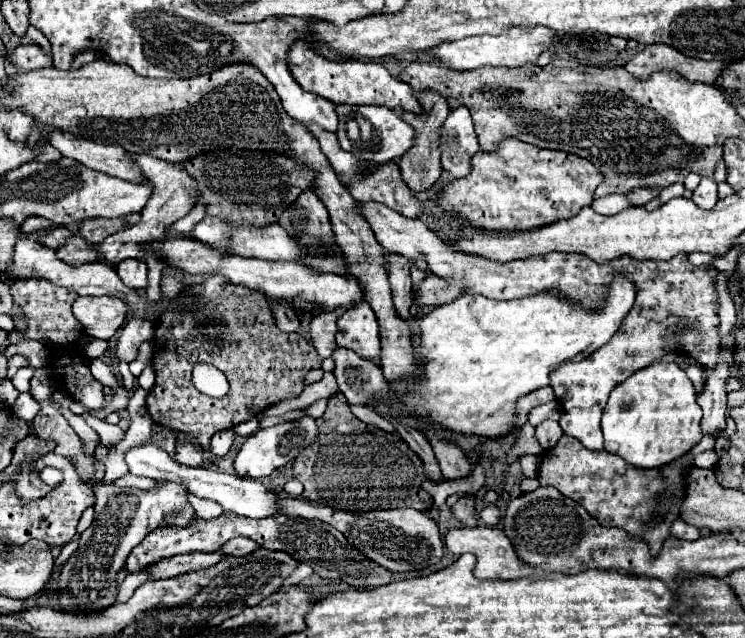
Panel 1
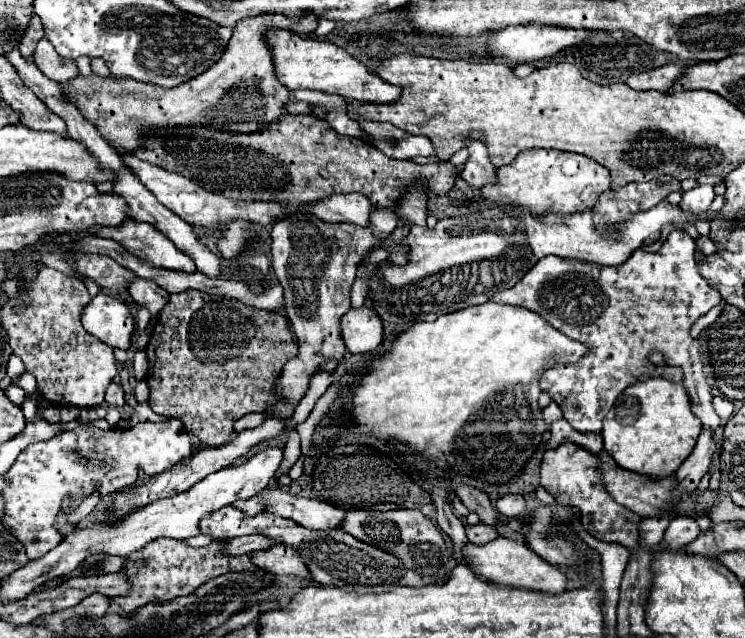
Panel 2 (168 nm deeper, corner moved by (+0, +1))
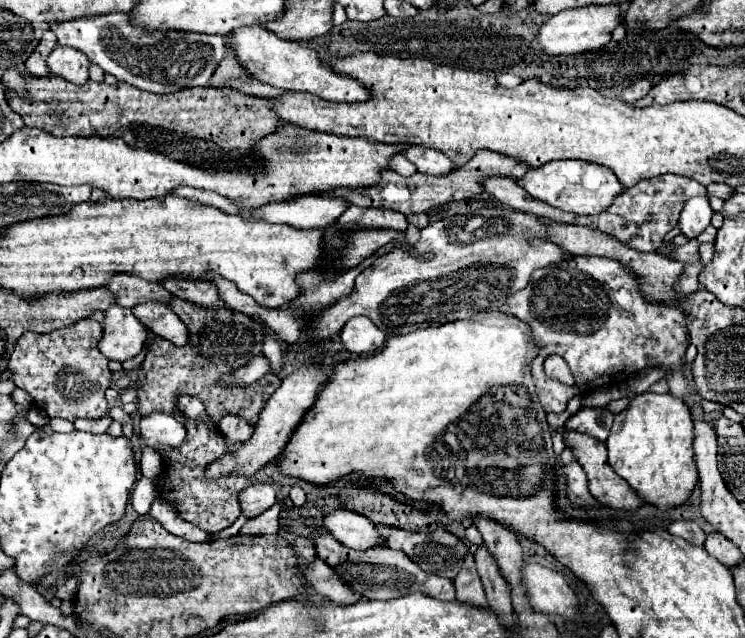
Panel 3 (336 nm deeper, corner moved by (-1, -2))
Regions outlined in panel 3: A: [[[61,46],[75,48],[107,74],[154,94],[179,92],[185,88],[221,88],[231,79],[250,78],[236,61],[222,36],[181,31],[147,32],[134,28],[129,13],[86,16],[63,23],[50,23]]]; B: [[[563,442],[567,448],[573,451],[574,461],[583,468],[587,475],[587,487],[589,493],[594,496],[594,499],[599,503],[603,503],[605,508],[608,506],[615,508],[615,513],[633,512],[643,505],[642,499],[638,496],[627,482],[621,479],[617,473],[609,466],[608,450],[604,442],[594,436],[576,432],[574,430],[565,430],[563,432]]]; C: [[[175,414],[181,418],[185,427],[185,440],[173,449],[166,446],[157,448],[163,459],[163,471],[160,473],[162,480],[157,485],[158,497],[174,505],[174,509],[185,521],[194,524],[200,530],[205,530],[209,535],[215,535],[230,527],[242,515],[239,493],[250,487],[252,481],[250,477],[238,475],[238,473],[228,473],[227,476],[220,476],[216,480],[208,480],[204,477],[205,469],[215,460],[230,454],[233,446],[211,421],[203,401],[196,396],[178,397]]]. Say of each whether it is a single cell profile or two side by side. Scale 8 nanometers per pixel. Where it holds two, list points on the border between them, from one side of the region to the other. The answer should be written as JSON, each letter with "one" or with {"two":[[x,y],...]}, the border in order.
{"A":{"two":[[228,48],[210,77],[208,86]]},"B":"one","C":"one"}

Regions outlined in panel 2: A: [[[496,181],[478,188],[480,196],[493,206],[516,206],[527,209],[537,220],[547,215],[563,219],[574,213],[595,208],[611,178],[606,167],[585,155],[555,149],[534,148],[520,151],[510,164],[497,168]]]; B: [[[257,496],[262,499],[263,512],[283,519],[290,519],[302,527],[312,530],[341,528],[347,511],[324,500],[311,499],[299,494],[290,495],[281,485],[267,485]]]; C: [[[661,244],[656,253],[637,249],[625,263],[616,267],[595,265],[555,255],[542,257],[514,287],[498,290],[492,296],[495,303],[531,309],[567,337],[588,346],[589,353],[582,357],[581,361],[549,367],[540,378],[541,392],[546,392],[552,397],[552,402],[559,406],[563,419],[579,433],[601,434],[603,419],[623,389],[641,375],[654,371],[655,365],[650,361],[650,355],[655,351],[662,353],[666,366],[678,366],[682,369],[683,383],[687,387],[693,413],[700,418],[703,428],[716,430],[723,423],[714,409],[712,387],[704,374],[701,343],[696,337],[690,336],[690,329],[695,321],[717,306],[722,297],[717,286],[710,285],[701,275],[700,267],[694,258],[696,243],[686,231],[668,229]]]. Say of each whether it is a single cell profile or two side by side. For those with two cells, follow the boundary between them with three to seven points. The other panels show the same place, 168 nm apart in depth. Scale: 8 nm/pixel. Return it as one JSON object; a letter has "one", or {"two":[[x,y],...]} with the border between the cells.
{"A":"one","B":"one","C":"one"}

